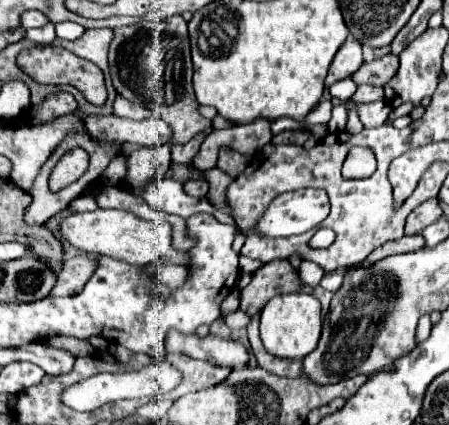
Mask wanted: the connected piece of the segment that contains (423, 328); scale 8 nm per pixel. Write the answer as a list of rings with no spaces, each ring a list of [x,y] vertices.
[[[429,315],[422,316],[416,329],[416,341],[418,344],[425,341],[429,337],[431,328],[432,323]]]

